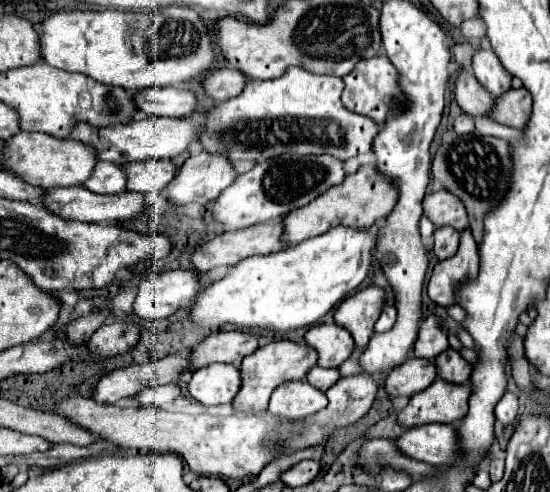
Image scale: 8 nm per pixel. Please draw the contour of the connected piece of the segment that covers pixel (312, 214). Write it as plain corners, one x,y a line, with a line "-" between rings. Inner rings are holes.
363,165
353,175
347,175
347,179
341,185
335,185
327,189
321,197
305,205
303,209
295,209
295,213
289,213
285,217
285,231
283,241
289,245
297,245
309,237
317,237
327,233
335,225
351,225
351,227
371,227
379,219
385,219
397,201
397,187
387,175
379,173
373,165

